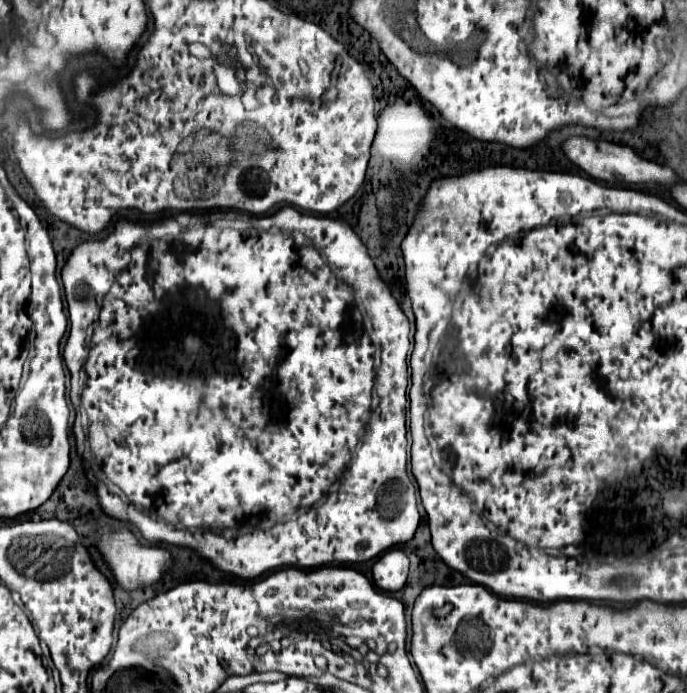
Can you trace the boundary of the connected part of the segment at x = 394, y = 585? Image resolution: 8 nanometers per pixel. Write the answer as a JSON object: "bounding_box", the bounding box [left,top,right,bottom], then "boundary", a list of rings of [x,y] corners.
{"bounding_box":[373,550,409,592],"boundary":[[[389,550],[373,564],[373,582],[385,592],[397,592],[405,586],[409,558],[403,550]]]}

